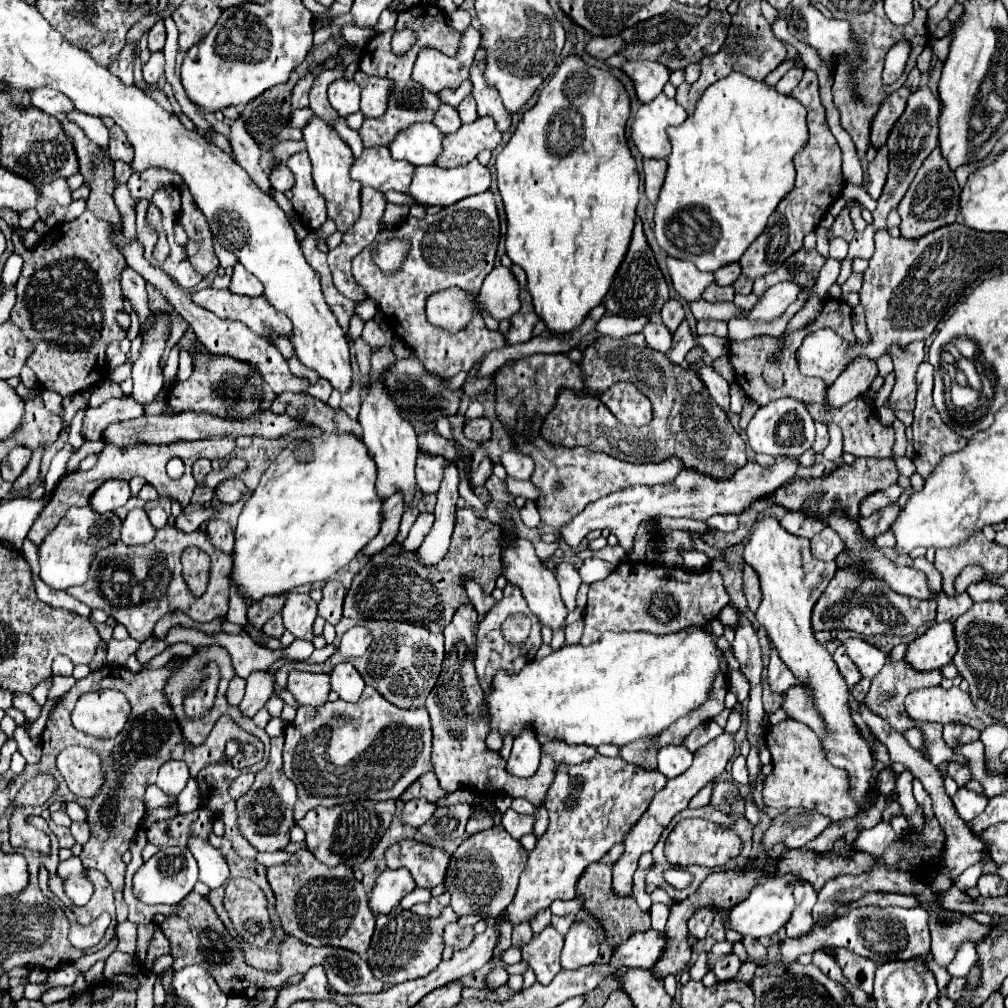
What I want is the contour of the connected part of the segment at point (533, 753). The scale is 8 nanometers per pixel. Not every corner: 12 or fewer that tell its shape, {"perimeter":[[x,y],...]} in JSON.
{"perimeter":[[525,724],[513,742],[507,770],[521,778],[539,766],[541,744]]}

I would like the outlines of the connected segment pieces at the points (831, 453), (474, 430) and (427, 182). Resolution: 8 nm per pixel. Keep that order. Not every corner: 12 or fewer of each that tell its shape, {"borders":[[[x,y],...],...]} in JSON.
{"borders":[[[829,424],[831,442],[825,458],[839,462],[843,456],[841,428]],[[491,420],[463,422],[463,434],[473,442],[491,438]],[[417,168],[411,192],[423,206],[449,206],[487,192],[491,170]]]}

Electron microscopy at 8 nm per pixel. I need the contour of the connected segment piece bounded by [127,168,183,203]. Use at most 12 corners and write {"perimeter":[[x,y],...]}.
{"perimeter":[[166,169],[133,173],[127,187],[137,203],[151,200],[166,185],[179,186],[181,176]]}

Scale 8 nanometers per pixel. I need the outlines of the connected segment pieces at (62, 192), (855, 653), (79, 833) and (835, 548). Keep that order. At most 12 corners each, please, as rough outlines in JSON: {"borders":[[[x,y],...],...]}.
{"borders":[[[65,178],[43,184],[45,198],[63,206],[71,204],[71,188]],[[861,638],[843,642],[863,678],[875,678],[885,652]],[[73,822],[71,834],[79,844],[89,840],[87,822]],[[827,526],[811,540],[813,556],[831,562],[843,542]]]}

